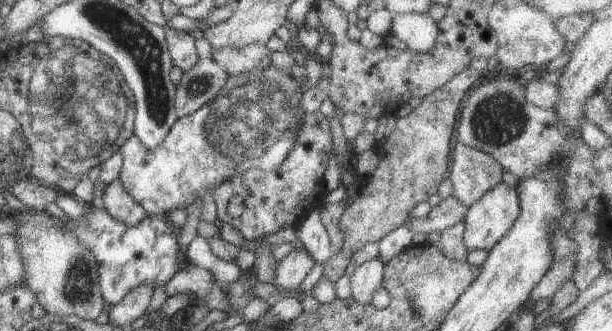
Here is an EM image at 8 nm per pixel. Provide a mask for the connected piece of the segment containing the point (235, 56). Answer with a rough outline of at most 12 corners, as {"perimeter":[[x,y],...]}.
{"perimeter":[[258,43],[242,50],[214,49],[210,57],[228,75],[272,65],[271,53]]}

